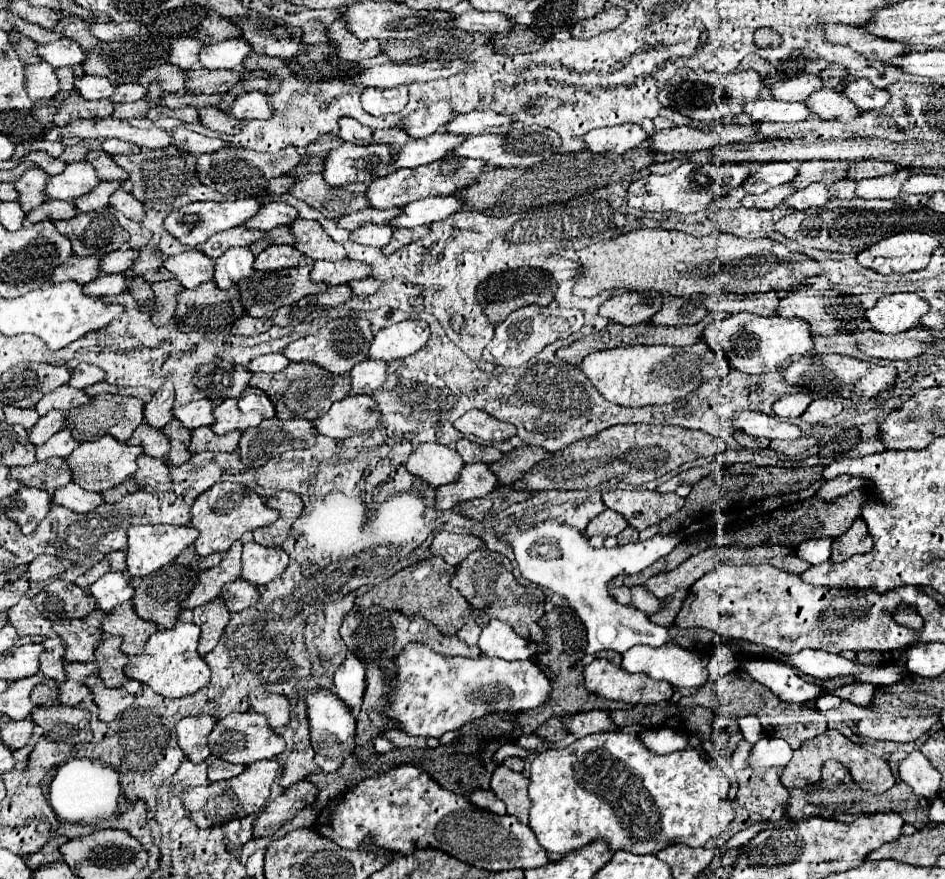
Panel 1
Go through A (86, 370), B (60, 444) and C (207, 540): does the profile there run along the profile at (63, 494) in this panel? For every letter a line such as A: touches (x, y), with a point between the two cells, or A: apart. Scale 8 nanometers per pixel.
A: apart
B: apart
C: apart

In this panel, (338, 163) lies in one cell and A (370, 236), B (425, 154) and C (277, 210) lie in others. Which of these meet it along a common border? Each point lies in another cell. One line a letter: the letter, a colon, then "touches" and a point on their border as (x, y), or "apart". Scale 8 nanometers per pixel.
A: apart
B: touches (394, 159)
C: apart

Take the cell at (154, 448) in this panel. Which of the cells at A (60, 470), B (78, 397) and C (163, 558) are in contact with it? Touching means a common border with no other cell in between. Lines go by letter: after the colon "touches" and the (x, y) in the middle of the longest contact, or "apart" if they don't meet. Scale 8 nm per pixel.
A: apart
B: apart
C: apart

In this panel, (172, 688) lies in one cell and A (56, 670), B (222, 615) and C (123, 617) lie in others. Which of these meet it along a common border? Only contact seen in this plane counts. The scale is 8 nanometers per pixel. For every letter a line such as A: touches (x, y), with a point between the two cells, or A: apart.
A: apart
B: touches (198, 639)
C: touches (145, 644)

